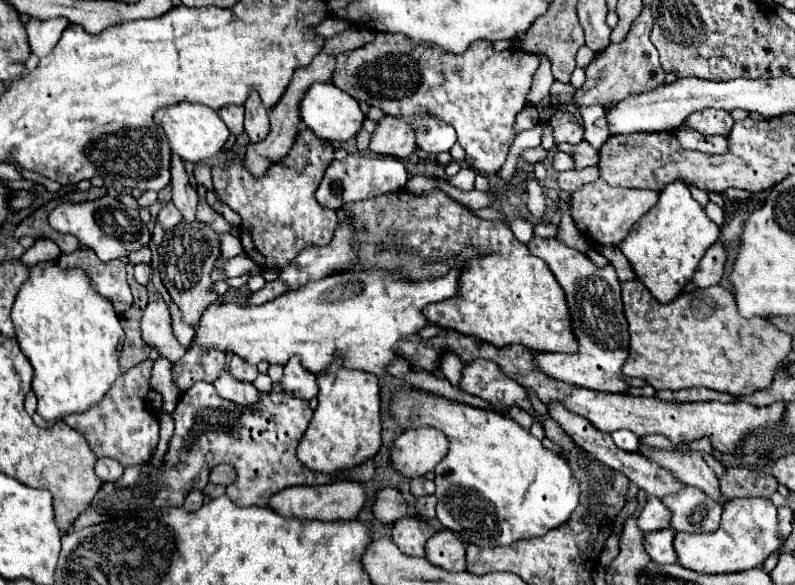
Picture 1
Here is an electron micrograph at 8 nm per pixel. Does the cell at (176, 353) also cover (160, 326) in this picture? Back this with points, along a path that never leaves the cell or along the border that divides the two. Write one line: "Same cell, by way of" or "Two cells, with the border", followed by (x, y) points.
Same cell, by way of (165, 340)

